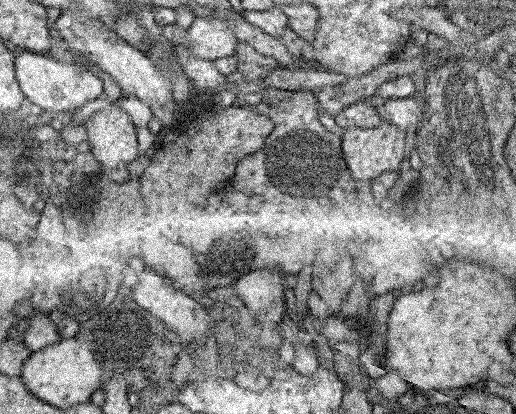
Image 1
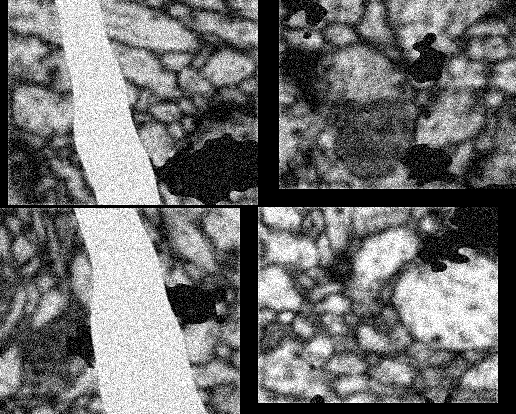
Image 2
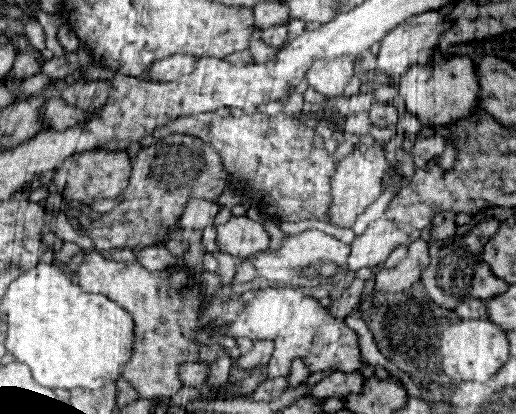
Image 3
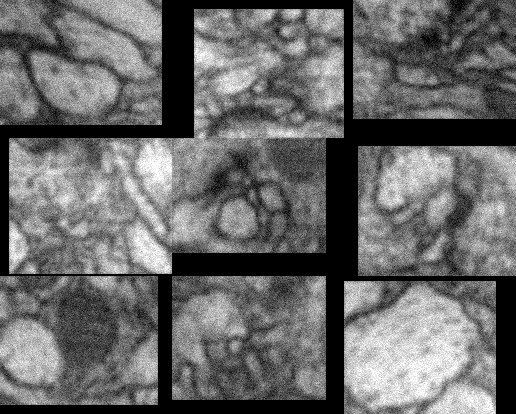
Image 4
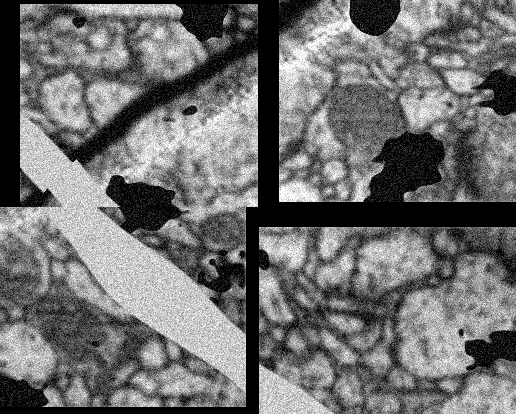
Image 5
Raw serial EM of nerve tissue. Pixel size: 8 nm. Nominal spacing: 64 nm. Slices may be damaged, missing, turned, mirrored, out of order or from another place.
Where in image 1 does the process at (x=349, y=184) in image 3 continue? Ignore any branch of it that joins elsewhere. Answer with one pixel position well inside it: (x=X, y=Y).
(x=112, y=139)

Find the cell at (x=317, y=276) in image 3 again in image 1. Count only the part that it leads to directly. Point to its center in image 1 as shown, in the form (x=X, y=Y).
(x=227, y=244)

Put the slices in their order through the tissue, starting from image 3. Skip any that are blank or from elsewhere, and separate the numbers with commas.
3, 4, 2, 5, 1

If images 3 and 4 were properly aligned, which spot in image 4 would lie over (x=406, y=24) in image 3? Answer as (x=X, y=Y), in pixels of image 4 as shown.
(x=100, y=21)

